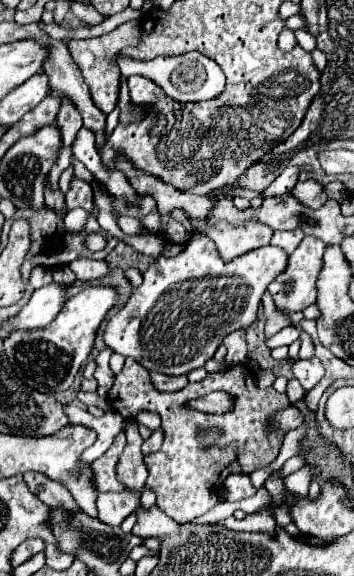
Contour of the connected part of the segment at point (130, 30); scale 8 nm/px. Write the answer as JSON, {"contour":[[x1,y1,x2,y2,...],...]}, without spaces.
{"contour":[[132,20,120,25,106,35,100,35,96,39,72,39,68,41,68,51,78,65,86,85,90,87,92,99,102,109,104,113,110,113,118,101,118,85,120,85,120,75,118,75,118,65,116,65,116,55,124,47,135,47,140,41,140,25,142,20]]}

